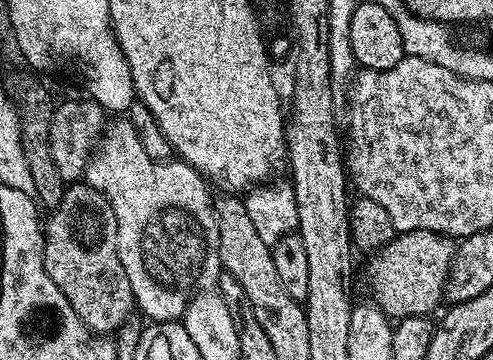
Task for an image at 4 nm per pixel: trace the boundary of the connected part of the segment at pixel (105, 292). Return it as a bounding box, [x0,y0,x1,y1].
[42,183,135,335]

